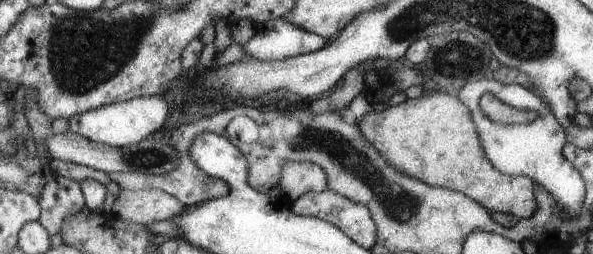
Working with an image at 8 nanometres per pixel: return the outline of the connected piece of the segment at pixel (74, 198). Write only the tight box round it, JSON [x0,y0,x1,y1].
[38,174,85,236]

